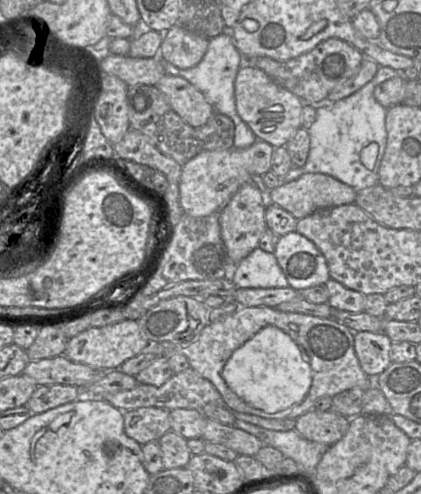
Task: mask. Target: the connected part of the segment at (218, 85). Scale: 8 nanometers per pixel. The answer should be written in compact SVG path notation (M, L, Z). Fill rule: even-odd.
M225 27L221 34L210 38L207 51L196 66L189 69L177 67L177 70L179 70L179 77L186 79L204 94L216 112L232 119L235 126L234 147L246 148L258 139L250 127L240 118L236 110L235 79L239 69L244 64L244 57L235 46L229 29L231 28Z

